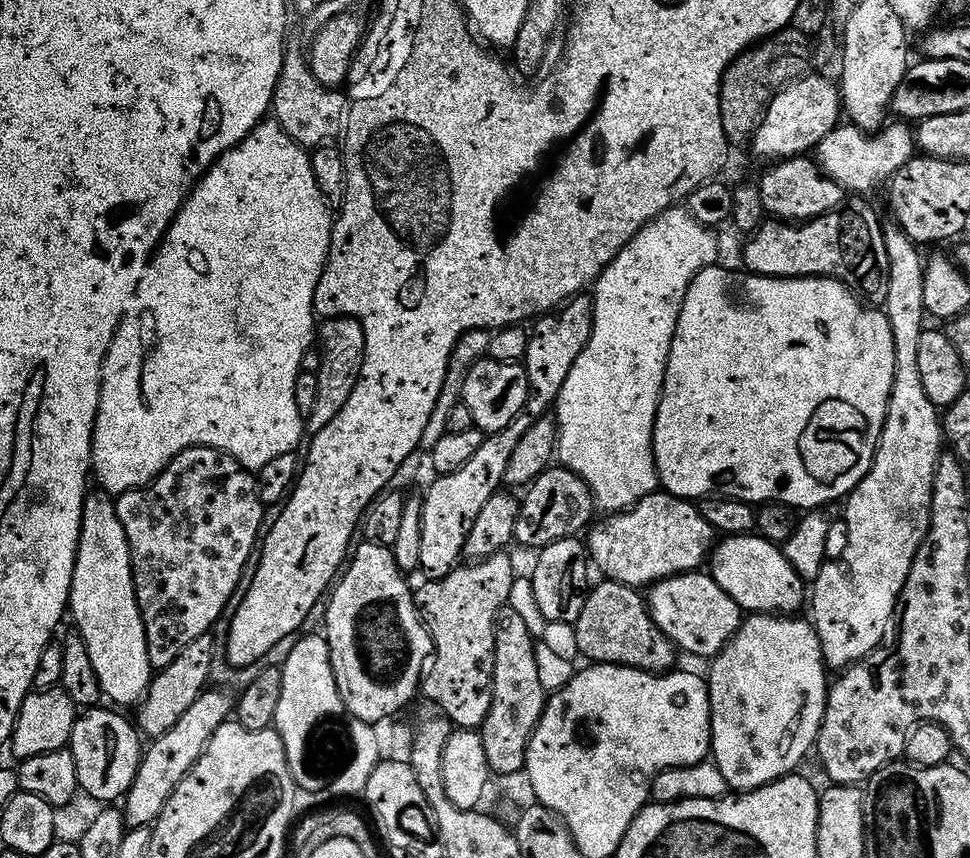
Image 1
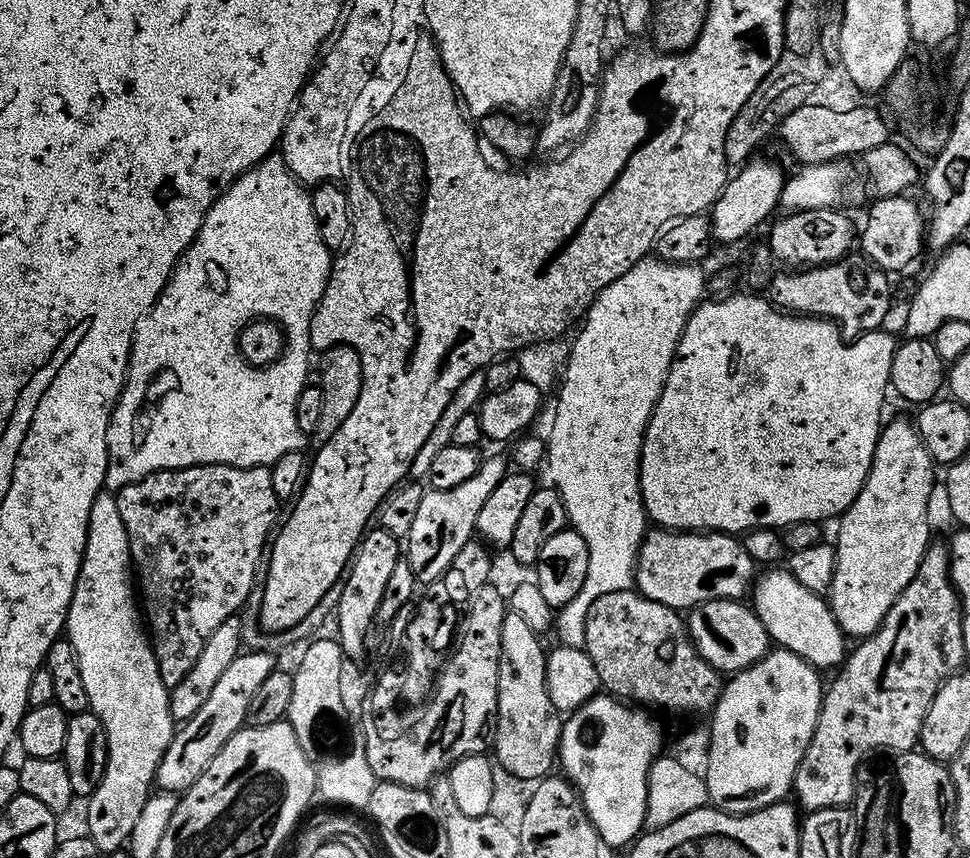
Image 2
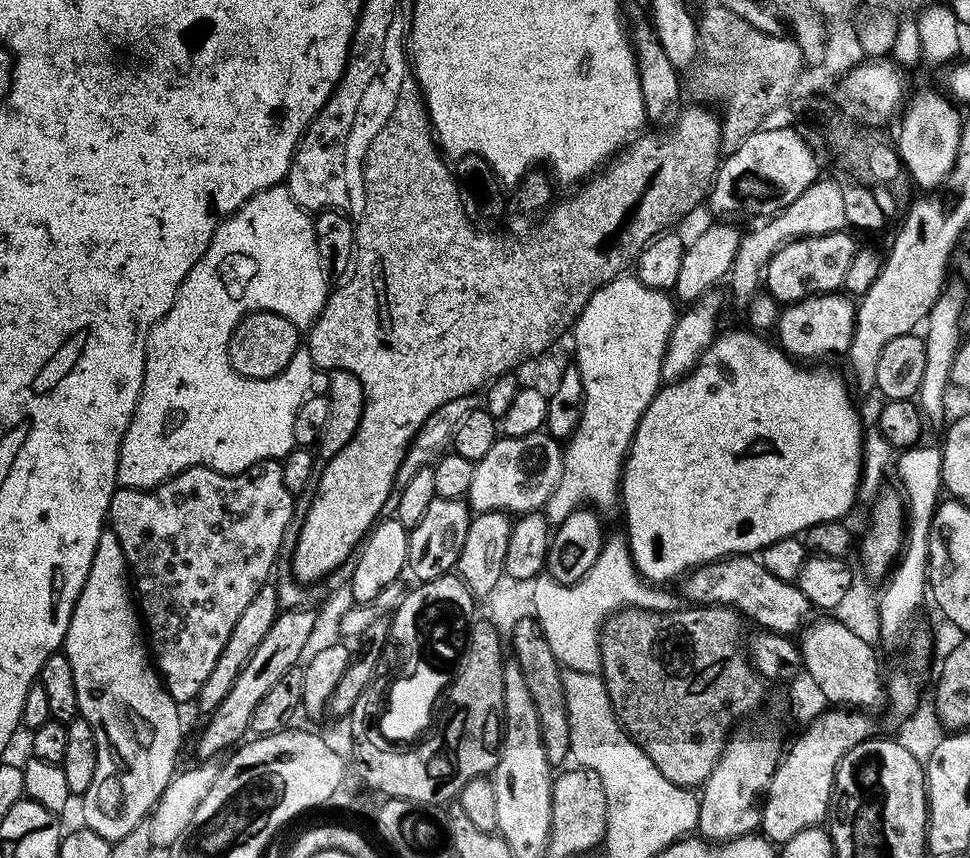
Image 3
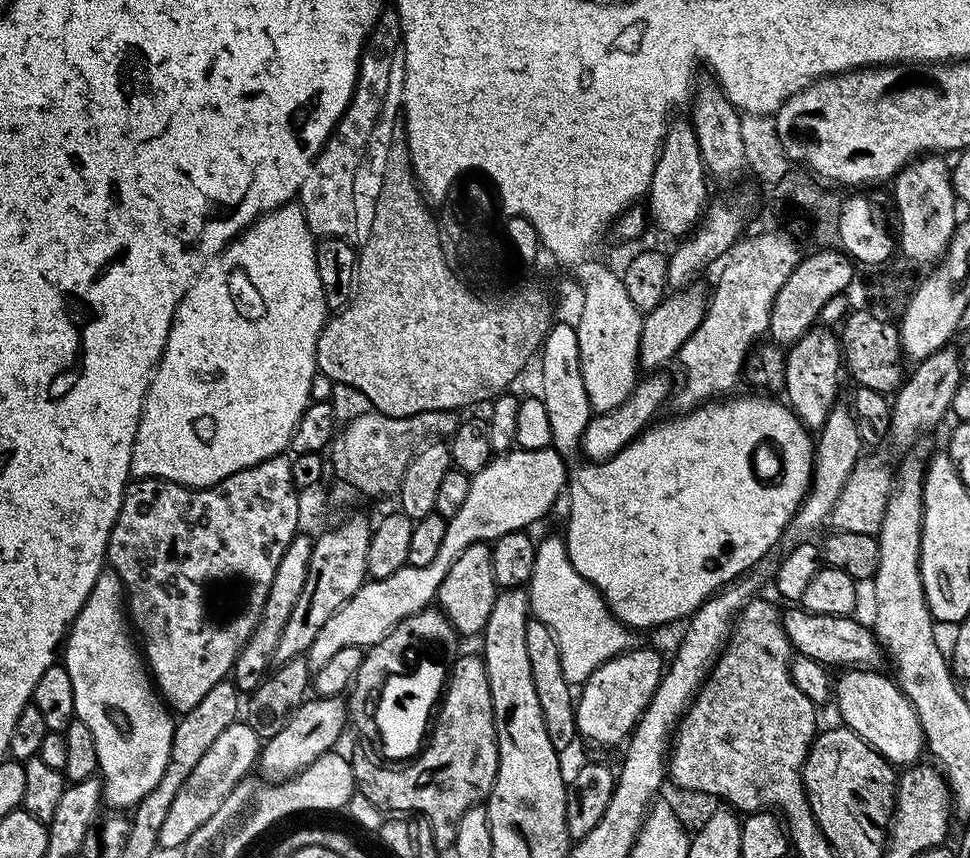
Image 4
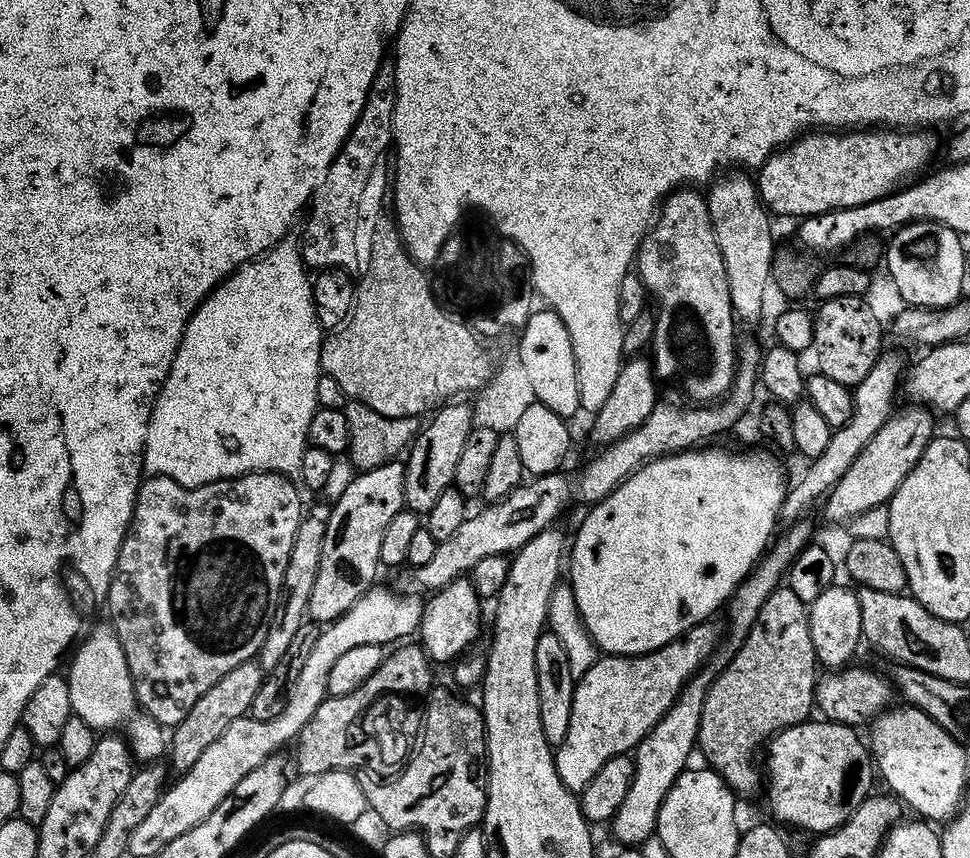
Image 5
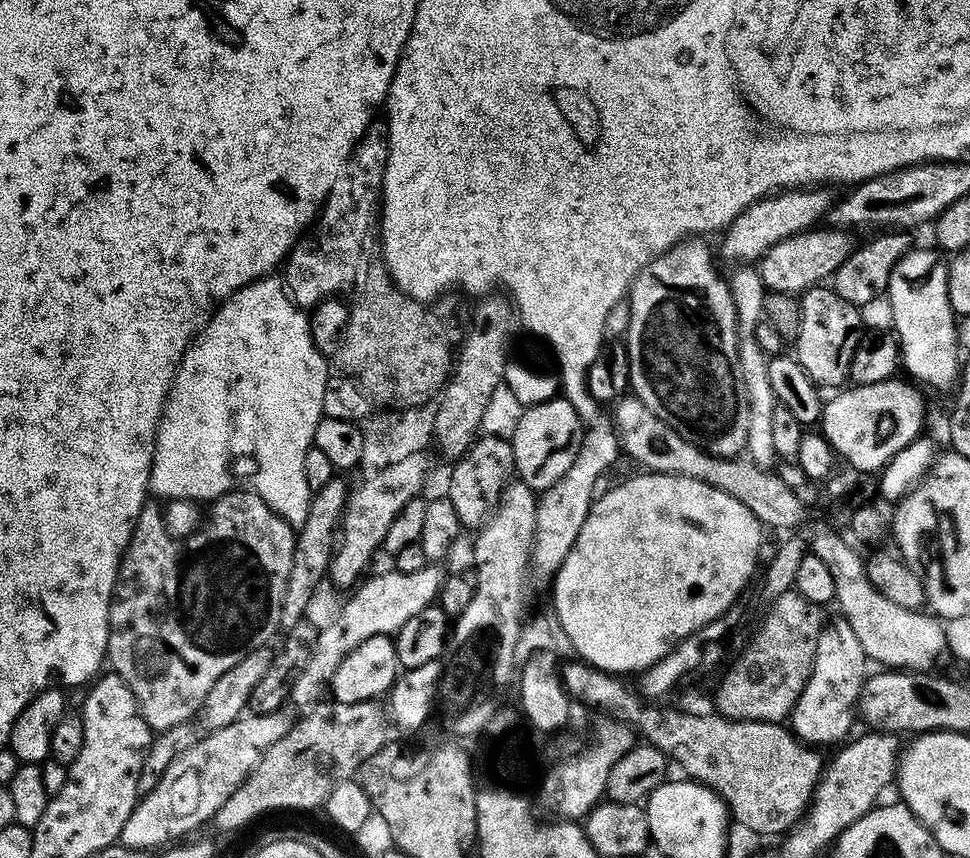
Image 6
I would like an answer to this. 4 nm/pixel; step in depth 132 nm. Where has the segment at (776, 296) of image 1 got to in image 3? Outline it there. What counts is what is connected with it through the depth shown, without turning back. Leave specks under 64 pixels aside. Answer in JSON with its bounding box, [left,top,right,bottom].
[620,330,864,586]

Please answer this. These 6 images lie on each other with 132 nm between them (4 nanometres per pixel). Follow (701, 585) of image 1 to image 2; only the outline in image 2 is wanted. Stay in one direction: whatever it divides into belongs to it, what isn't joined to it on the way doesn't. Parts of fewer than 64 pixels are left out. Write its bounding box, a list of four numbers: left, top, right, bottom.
[687,600,770,674]

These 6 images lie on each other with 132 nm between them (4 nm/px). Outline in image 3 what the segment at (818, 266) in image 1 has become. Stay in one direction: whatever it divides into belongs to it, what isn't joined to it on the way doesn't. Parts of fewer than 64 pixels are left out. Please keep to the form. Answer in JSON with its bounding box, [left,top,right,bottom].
[774,290,856,362]

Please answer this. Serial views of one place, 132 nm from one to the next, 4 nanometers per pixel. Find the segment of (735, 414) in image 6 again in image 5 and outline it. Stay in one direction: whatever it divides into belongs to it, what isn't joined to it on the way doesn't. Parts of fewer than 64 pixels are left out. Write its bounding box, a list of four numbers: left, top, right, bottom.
[634,186,738,402]

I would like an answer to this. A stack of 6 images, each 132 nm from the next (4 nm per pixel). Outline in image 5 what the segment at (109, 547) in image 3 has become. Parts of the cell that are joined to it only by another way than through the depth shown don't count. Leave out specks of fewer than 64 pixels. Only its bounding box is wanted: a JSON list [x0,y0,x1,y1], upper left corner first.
[66,623,165,762]

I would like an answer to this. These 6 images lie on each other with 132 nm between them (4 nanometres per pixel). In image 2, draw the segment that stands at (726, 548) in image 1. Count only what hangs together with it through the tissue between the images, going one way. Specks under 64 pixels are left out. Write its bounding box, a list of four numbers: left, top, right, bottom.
[750,566,846,670]

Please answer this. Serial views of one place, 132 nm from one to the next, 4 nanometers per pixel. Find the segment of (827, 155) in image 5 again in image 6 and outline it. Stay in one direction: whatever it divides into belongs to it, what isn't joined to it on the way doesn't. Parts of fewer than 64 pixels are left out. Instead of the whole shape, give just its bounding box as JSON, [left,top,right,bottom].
[720,186,834,262]

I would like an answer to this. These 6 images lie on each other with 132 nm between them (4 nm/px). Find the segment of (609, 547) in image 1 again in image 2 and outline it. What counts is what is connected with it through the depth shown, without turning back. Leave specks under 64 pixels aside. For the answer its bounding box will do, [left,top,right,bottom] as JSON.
[634,526,757,610]

